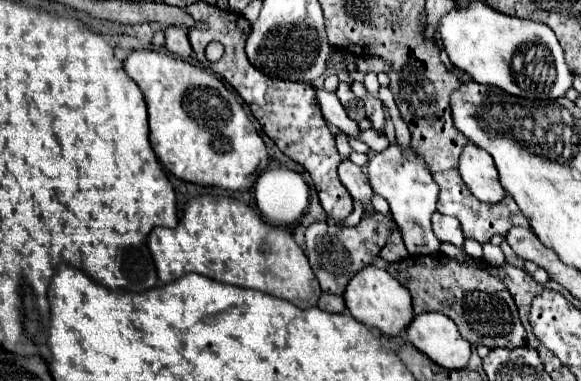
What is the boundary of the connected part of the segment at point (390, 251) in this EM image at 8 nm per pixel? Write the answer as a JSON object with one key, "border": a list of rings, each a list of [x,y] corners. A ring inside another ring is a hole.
{"border":[[[392,233],[392,237],[390,237],[390,241],[388,241],[388,245],[384,247],[384,251],[380,253],[380,257],[382,259],[386,259],[386,261],[400,261],[400,259],[404,259],[408,255],[408,251],[406,251],[406,247],[404,247],[404,243],[402,243],[402,237],[400,237],[400,233]]]}

